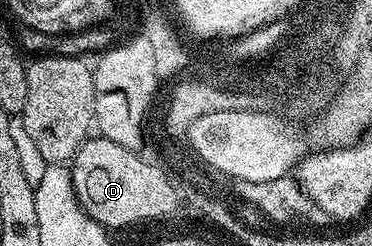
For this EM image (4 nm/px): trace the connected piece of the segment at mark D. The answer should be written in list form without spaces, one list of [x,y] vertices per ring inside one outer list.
[[[100,136],[86,139],[71,163],[73,188],[83,211],[90,219],[123,224],[149,214],[161,214],[173,208],[173,192],[161,172],[149,168],[149,160],[136,155],[128,146]]]

